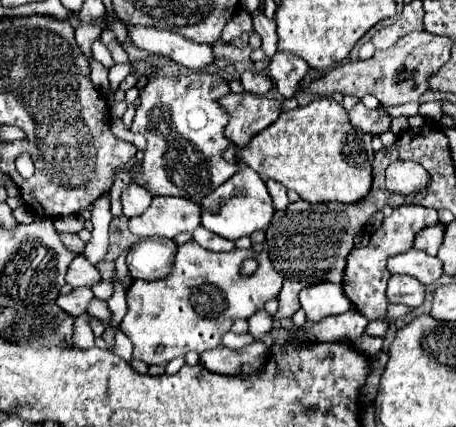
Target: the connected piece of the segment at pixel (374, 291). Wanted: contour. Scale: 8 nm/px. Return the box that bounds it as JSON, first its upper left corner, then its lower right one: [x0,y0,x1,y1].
[343,204,439,320]

